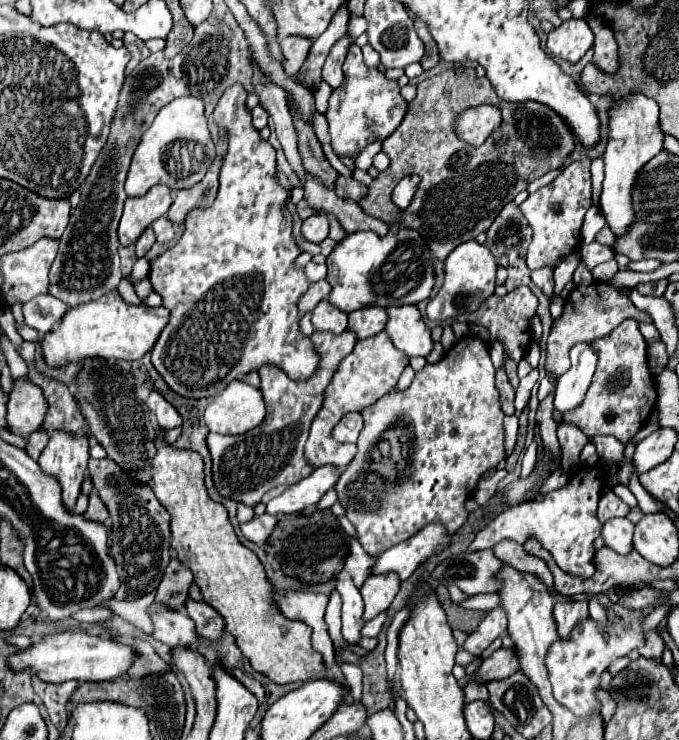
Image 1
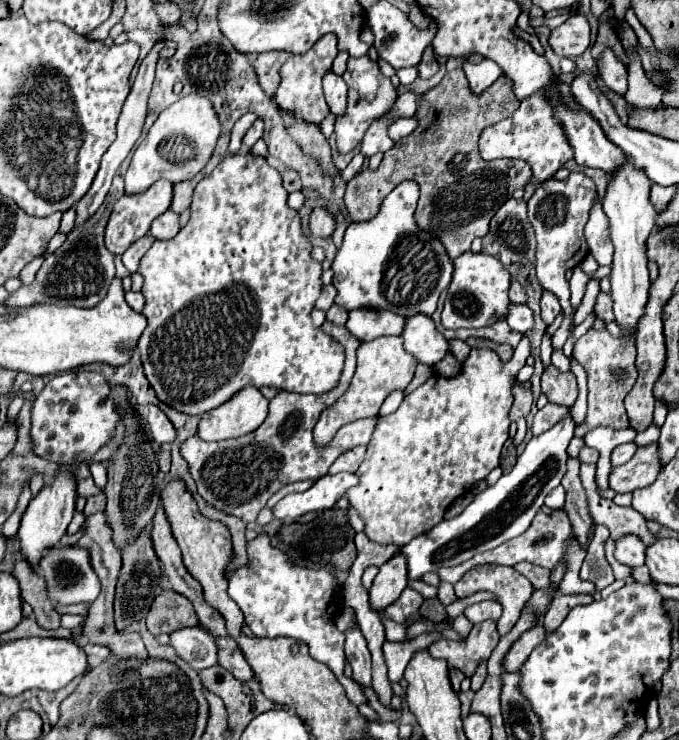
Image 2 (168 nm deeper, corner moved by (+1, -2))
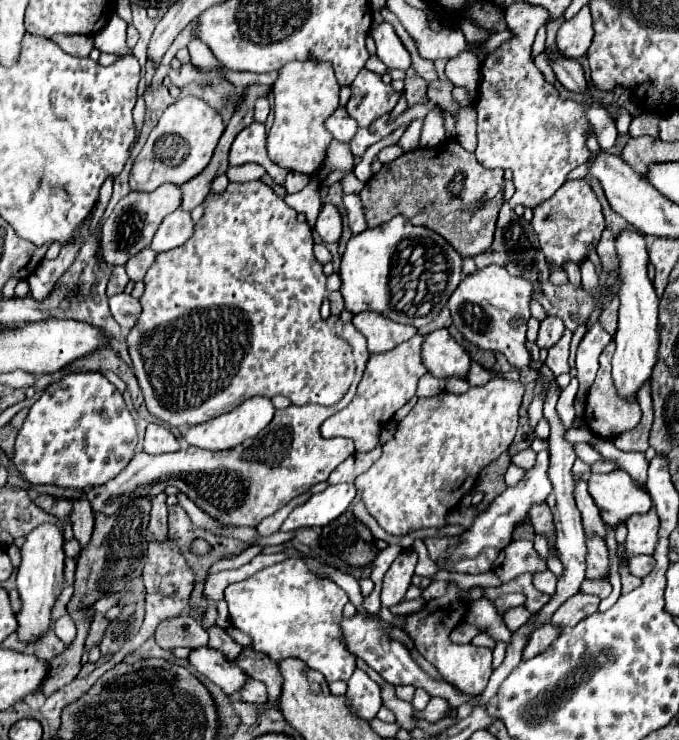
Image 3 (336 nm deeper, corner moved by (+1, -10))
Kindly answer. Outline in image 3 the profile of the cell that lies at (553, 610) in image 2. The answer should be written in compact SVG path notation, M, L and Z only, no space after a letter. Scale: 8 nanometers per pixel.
M577 592L577 596L571 596L569 600L565 600L565 604L561 604L561 608L557 608L551 622L561 628L575 626L577 622L581 622L587 616L591 616L593 612L597 612L597 606L599 606L597 596Z

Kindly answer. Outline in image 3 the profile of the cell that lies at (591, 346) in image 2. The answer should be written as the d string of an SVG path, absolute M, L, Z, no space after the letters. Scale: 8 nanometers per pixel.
M607 344L607 348L603 350L599 362L601 362L601 368L597 372L597 378L591 386L591 392L585 400L585 422L587 422L587 428L595 434L595 436L601 436L601 438L615 438L627 430L633 430L639 420L641 420L641 408L637 402L633 404L625 404L625 400L621 400L617 394L615 394L615 388L613 388L613 378L611 378L611 356L615 352L615 344Z

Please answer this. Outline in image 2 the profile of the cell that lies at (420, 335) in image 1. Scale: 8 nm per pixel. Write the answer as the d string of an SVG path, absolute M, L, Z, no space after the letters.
M413 314L405 320L405 328L401 332L403 346L409 354L413 354L421 364L433 366L437 364L449 350L447 340L435 330L435 324L425 314Z

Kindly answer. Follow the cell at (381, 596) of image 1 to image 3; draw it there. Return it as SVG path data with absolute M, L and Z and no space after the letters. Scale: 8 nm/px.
M413 548L401 550L401 554L395 558L395 562L391 564L391 568L383 578L383 592L381 592L383 606L389 608L403 600L407 588L411 586L415 564L417 564L417 552Z

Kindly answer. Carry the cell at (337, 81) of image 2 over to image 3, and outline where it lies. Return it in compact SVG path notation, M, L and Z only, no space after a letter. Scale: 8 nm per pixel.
M337 108L333 112L333 116L329 116L329 120L325 122L325 128L339 142L351 142L355 138L357 130L359 130L357 122L351 116L347 116L347 110L345 108Z

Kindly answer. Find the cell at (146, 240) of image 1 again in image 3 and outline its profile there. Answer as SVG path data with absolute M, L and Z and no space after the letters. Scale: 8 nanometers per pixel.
M145 248L145 250L141 250L139 254L135 254L129 262L127 262L127 274L129 274L129 278L133 280L133 282L139 282L139 280L143 280L145 278L145 274L147 274L147 270L151 268L151 264L155 262L155 252L151 250L151 248Z

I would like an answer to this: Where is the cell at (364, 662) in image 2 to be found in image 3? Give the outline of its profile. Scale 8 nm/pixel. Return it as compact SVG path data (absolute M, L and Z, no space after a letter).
M359 668L353 672L353 676L347 682L345 698L349 700L351 712L365 722L371 722L379 712L379 708L383 706L381 688Z

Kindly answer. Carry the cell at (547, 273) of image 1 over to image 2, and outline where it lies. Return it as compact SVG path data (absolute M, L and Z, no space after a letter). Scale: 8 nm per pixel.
M543 290L541 294L541 316L545 320L545 324L551 324L555 320L555 316L559 314L561 306L559 306L559 300L557 296L553 296L549 290Z

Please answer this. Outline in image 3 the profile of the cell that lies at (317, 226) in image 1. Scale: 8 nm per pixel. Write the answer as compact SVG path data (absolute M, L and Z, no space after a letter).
M325 204L315 222L317 234L321 236L323 242L339 242L341 228L343 228L343 222L341 222L341 214L339 214L337 206Z

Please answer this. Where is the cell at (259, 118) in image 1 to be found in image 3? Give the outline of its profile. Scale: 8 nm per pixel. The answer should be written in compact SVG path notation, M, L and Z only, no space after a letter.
M253 122L245 130L241 130L237 134L233 146L231 146L229 164L241 166L241 164L247 164L247 162L255 162L255 164L259 164L267 170L267 174L273 178L275 184L285 186L287 170L269 160L267 148L265 148L265 136L267 136L265 124L261 124L261 122Z

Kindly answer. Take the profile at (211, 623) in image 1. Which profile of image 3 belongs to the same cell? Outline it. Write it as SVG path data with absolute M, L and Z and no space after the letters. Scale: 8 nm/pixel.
M253 680L253 684L249 684L249 688L245 688L245 692L241 692L241 698L245 702L251 702L251 704L265 704L267 702L265 684Z

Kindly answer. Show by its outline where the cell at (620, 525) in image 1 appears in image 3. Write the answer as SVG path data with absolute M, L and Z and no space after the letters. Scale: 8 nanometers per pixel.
M635 556L633 560L629 560L629 570L633 576L637 578L645 578L655 566L653 556Z

